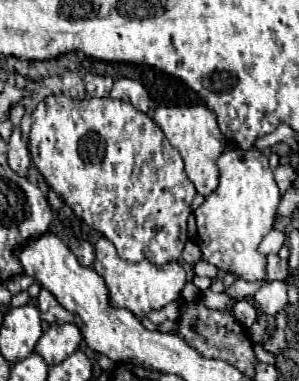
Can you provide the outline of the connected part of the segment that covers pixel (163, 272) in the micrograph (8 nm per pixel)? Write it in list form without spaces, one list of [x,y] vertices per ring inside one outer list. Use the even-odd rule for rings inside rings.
[[[100,237],[96,243],[96,261],[94,261],[92,269],[106,281],[110,305],[112,307],[124,307],[124,309],[132,311],[138,319],[142,319],[150,311],[162,309],[164,305],[174,301],[186,283],[186,271],[180,263],[168,263],[164,267],[154,265],[146,259],[140,263],[128,263],[128,261],[118,257],[116,247],[106,237]]]

